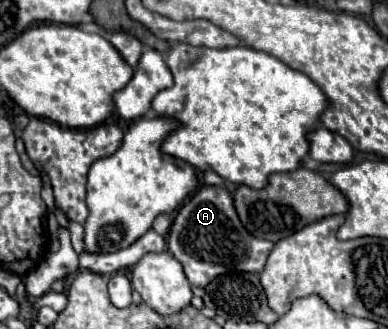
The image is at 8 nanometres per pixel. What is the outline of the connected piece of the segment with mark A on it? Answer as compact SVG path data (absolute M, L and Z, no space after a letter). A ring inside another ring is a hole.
M201 186L177 212L173 226L167 236L167 250L181 262L187 280L193 286L207 286L215 276L237 270L237 272L261 272L265 266L265 260L273 248L273 242L269 240L259 240L253 238L239 222L235 208L233 208L233 198L223 186Z

